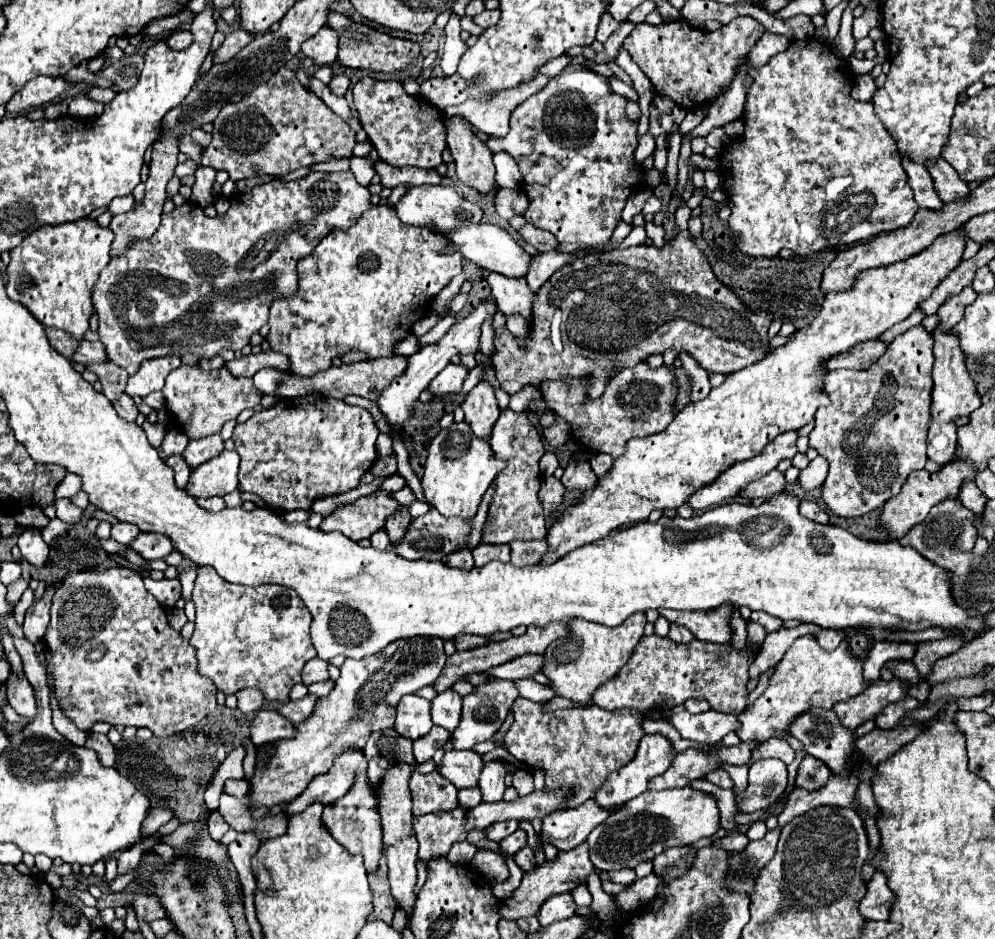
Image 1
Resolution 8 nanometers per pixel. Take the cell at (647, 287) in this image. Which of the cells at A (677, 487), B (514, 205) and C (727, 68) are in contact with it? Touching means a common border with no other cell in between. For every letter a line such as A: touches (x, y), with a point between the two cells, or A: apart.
A: touches (747, 366)
B: apart
C: apart

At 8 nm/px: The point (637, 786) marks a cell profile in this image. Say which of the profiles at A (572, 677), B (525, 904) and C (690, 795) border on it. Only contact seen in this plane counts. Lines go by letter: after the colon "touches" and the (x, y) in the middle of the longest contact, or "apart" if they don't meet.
A: apart
B: apart
C: touches (629, 801)

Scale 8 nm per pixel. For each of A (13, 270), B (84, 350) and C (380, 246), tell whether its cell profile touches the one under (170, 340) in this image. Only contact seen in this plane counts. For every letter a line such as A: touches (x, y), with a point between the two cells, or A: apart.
A: touches (94, 284)
B: touches (104, 349)
C: touches (309, 254)

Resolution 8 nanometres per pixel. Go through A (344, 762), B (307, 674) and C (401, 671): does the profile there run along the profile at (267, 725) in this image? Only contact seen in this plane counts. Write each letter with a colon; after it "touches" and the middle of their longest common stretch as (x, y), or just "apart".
A: apart
B: apart
C: touches (282, 739)

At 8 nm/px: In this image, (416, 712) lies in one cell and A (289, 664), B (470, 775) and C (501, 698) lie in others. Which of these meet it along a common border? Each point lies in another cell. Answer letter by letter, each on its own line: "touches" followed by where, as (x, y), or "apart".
A: apart
B: apart
C: apart

